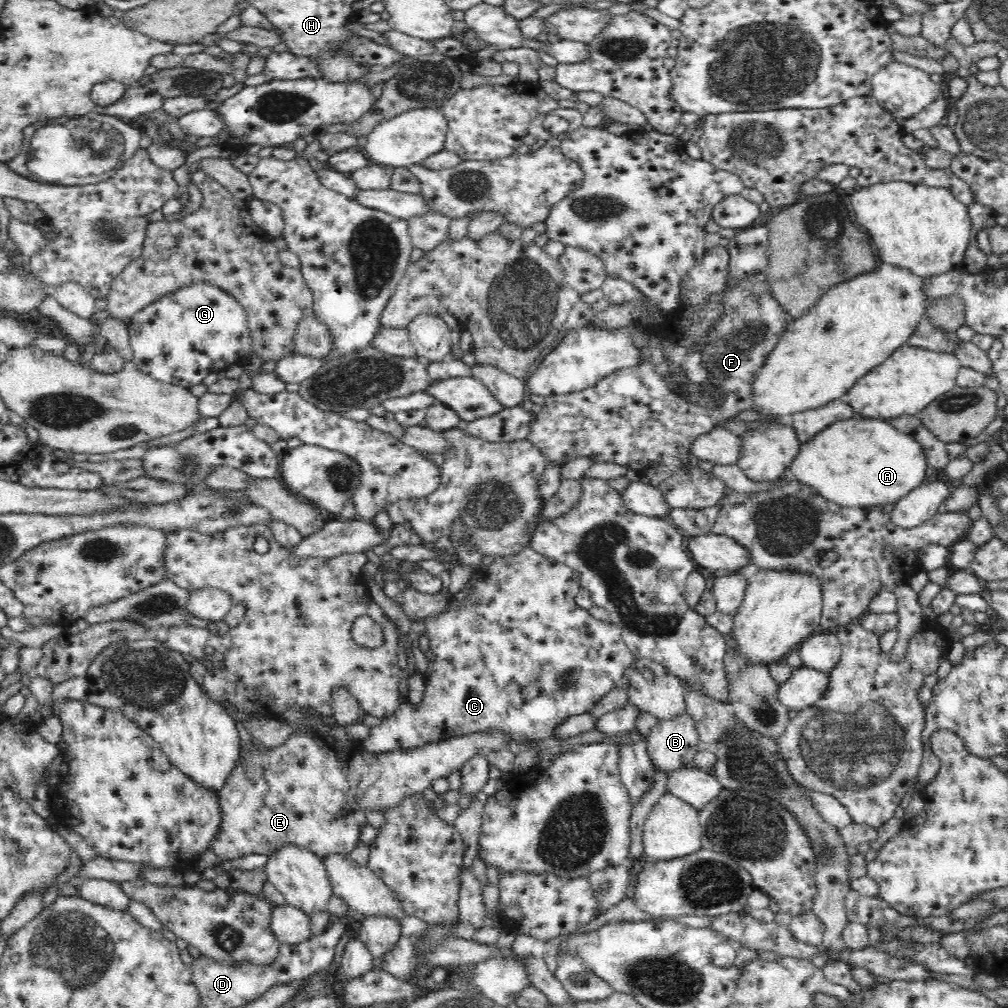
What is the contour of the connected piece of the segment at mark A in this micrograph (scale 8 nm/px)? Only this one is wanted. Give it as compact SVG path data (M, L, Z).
M856 418L831 421L808 440L802 440L788 471L838 504L869 507L895 503L923 481L927 466L921 446L889 421Z

